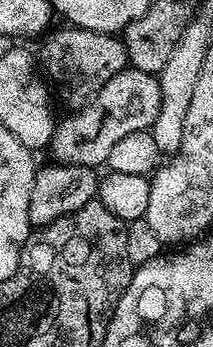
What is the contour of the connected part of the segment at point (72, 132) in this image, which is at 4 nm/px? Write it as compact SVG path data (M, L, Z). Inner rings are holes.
M134 68L121 71L113 80L95 93L95 97L81 106L75 114L60 121L51 137L50 152L55 153L58 162L68 162L78 166L99 168L106 163L109 151L117 144L117 140L129 136L129 132L150 130L157 120L163 96L159 87L159 79L149 72L141 72Z

